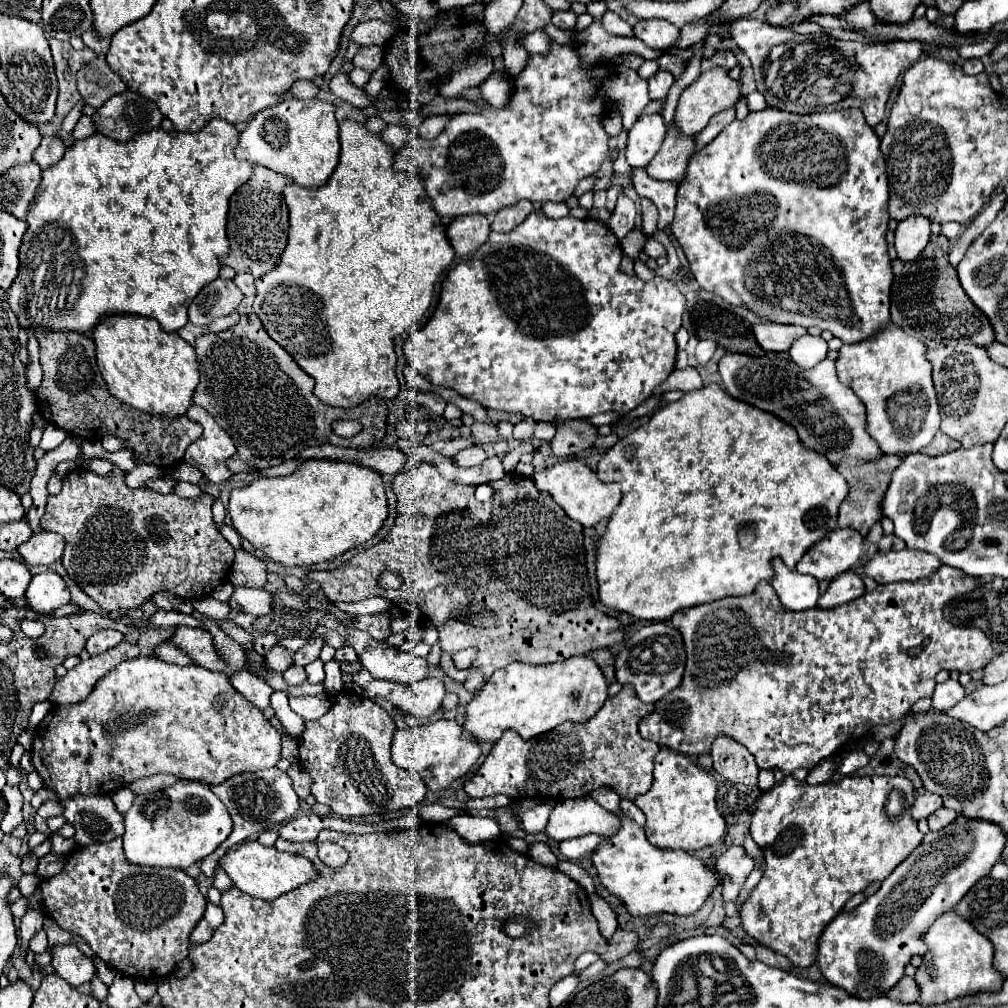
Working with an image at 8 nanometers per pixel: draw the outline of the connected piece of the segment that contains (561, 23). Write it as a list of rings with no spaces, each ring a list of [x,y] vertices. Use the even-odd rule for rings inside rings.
[[[555,11],[551,17],[551,23],[557,29],[573,29],[575,21],[577,21],[577,15],[573,11]]]

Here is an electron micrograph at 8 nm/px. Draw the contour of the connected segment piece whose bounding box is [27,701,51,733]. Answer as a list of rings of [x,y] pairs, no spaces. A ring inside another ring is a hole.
[[[45,701],[45,703],[37,703],[35,707],[33,707],[33,711],[31,711],[31,715],[29,715],[29,725],[27,725],[27,733],[33,733],[35,729],[37,729],[37,725],[39,725],[39,721],[47,715],[47,711],[51,709],[51,703],[49,701]]]

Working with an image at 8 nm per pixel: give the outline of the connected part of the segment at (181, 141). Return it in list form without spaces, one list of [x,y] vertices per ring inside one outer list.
[[[213,119],[197,133],[181,133],[181,131],[163,131],[153,129],[149,133],[141,133],[125,143],[111,141],[109,137],[95,133],[87,139],[75,141],[71,145],[63,159],[57,165],[51,165],[49,169],[41,171],[41,185],[37,187],[37,197],[33,197],[27,213],[29,229],[23,235],[23,243],[19,249],[19,275],[15,283],[9,289],[9,305],[19,315],[19,323],[23,329],[27,327],[43,327],[43,329],[67,329],[67,331],[79,331],[79,333],[91,333],[93,325],[107,313],[131,313],[131,315],[145,315],[153,317],[161,323],[161,327],[169,333],[179,331],[187,323],[187,307],[191,305],[193,297],[199,293],[201,287],[205,287],[213,277],[219,277],[219,257],[229,253],[229,239],[227,239],[227,211],[229,211],[229,199],[235,193],[237,187],[241,187],[253,173],[251,161],[241,161],[235,157],[235,147],[239,141],[239,131],[235,125]]]

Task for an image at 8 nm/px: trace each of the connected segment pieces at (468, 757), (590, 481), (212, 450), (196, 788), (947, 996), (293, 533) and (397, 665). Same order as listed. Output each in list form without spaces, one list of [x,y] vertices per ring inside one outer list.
[[[439,719],[421,727],[397,729],[391,743],[393,763],[397,767],[407,769],[413,775],[419,775],[431,791],[441,791],[451,781],[465,775],[471,769],[471,765],[479,759],[479,755],[479,741],[471,733],[465,733],[465,729],[453,719]]]
[[[559,461],[551,469],[531,475],[537,489],[551,493],[563,511],[583,527],[595,527],[599,521],[609,519],[621,503],[621,487],[617,483],[601,483],[599,477],[581,461]]]
[[[191,405],[187,417],[201,423],[203,435],[189,445],[183,461],[197,467],[211,483],[225,483],[231,479],[231,471],[225,467],[225,461],[235,453],[233,439],[217,425],[217,421],[201,407]]]
[[[177,781],[175,785],[137,795],[133,807],[125,813],[125,833],[123,833],[123,847],[129,861],[137,865],[149,867],[171,867],[171,869],[187,869],[193,863],[211,855],[231,833],[231,817],[217,795],[211,793],[207,783],[201,781]]]
[[[955,911],[941,915],[923,937],[927,945],[927,953],[923,955],[923,963],[917,967],[913,979],[921,989],[917,1003],[943,1003],[965,995],[977,993],[999,993],[1003,985],[1003,975],[997,973],[993,963],[993,945],[987,937],[977,933],[965,919],[961,919]]]
[[[309,459],[295,473],[273,479],[255,479],[243,489],[233,489],[229,499],[233,527],[263,551],[269,559],[291,565],[313,565],[335,559],[337,555],[373,539],[387,519],[387,495],[381,475],[373,469],[329,459]]]
[[[367,647],[359,655],[361,665],[375,675],[375,679],[389,679],[397,683],[417,683],[427,677],[427,661],[395,647]]]

